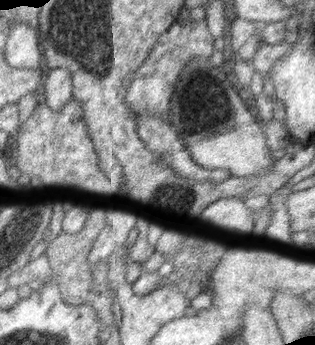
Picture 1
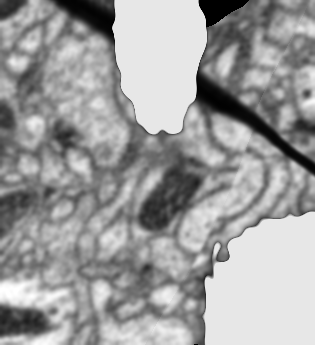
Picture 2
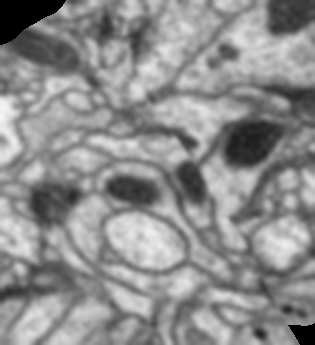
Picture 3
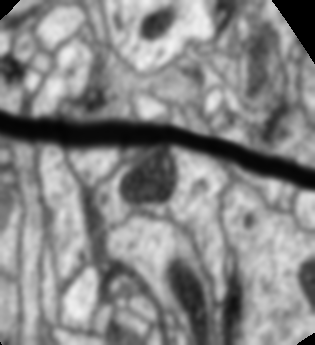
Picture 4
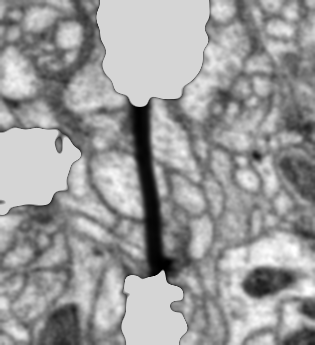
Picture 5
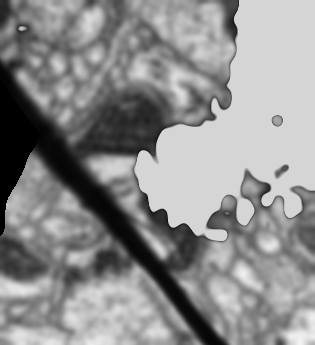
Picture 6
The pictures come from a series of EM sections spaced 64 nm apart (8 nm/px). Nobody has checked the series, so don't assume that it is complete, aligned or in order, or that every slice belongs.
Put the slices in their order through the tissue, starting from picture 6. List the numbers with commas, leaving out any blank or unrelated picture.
6, 1, 2, 3, 5, 4

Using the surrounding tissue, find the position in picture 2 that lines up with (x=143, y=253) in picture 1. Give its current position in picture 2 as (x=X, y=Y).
(x=128, y=279)

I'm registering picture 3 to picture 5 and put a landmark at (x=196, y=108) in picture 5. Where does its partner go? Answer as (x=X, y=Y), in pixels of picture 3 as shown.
(x=145, y=74)

